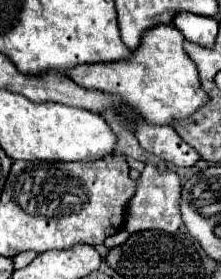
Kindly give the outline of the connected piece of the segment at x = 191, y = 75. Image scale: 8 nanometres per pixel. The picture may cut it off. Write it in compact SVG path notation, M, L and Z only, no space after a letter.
M155 25L141 35L139 47L129 59L113 63L83 63L71 67L67 75L85 89L99 89L121 95L147 123L171 125L173 119L185 119L205 105L205 91L199 85L195 63L183 49L185 37L171 25Z

